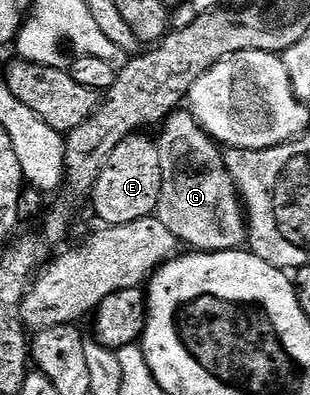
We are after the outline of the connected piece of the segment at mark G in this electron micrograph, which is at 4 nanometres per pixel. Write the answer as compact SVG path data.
M178 109L165 120L160 128L161 139L156 140L162 162L163 183L155 217L171 229L182 244L190 243L193 251L236 251L247 239L247 216L237 194L237 184L225 168L222 148L213 136L199 125L196 114L188 109Z

